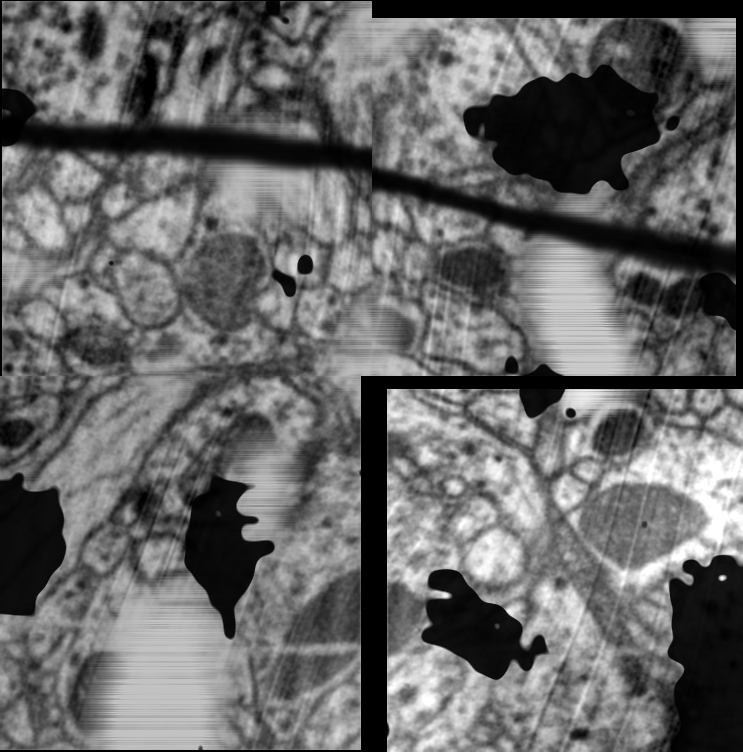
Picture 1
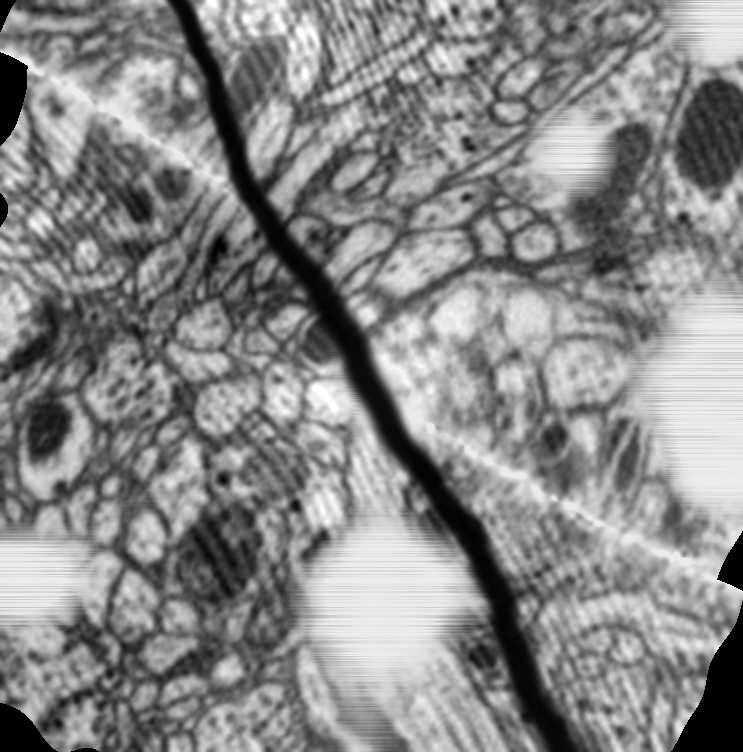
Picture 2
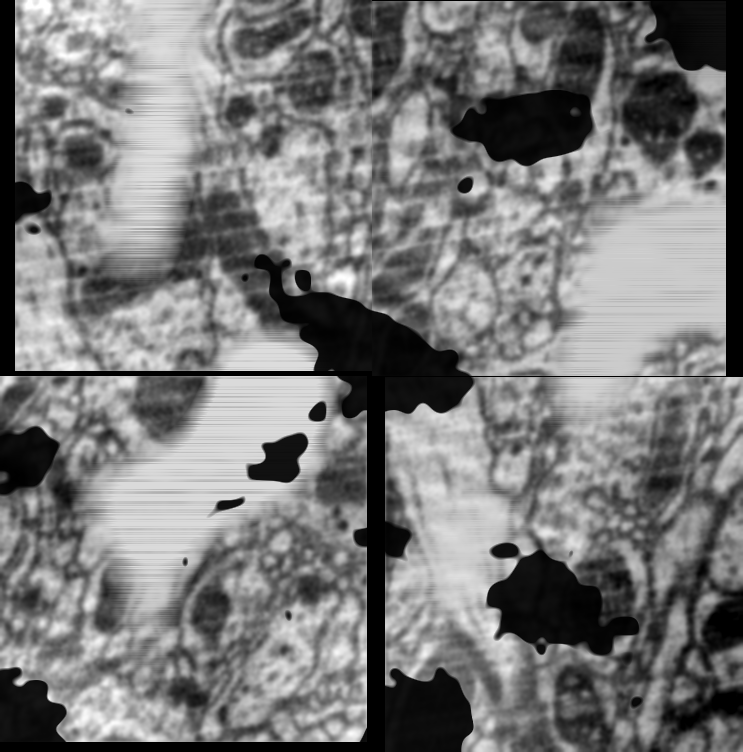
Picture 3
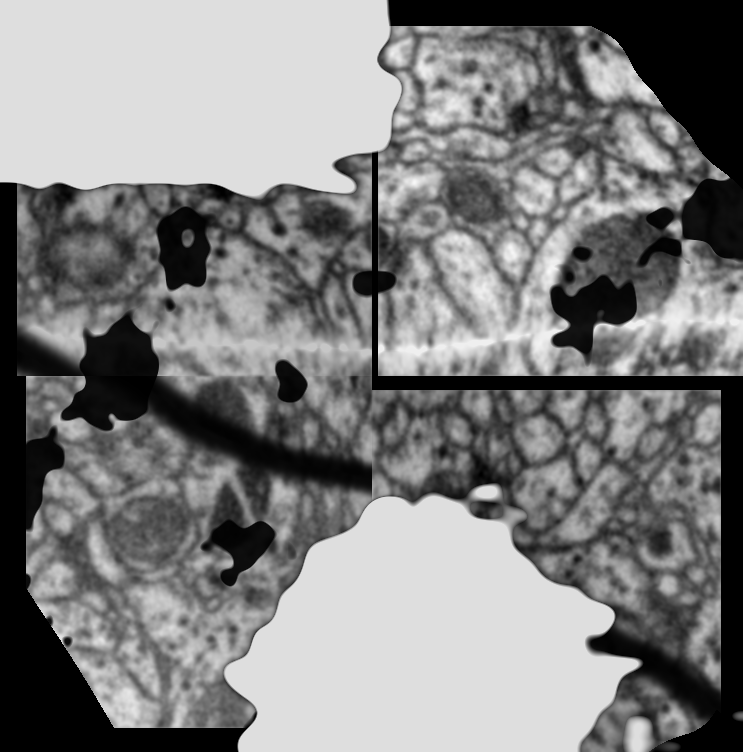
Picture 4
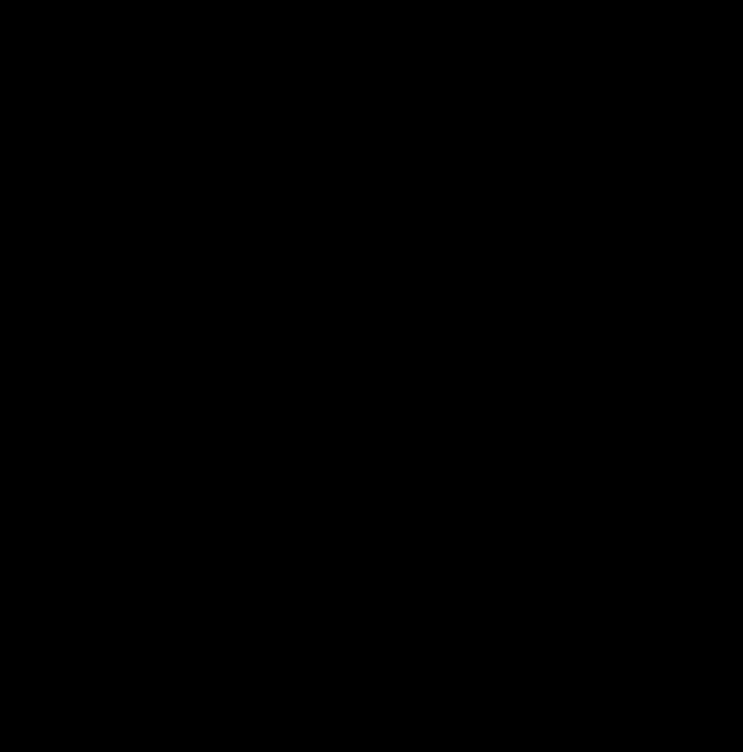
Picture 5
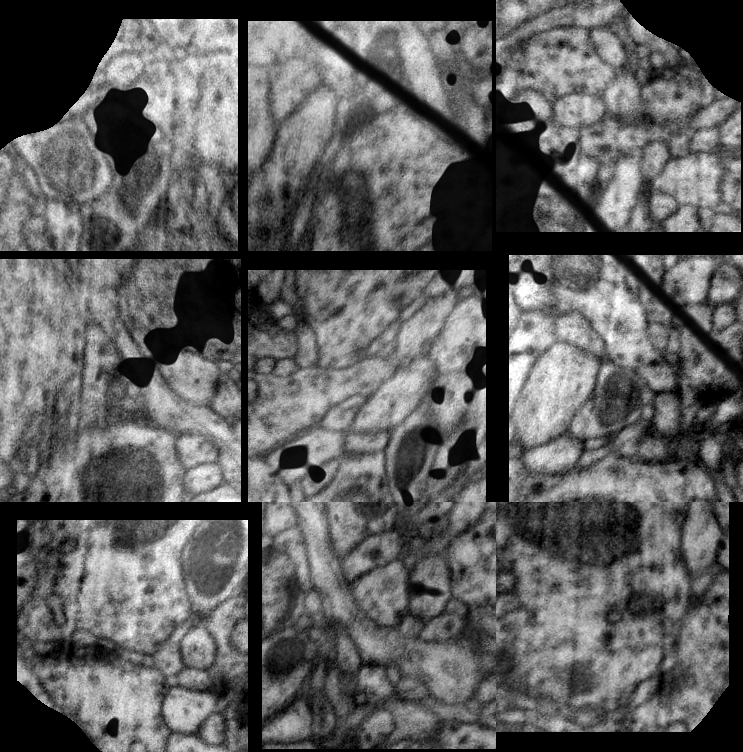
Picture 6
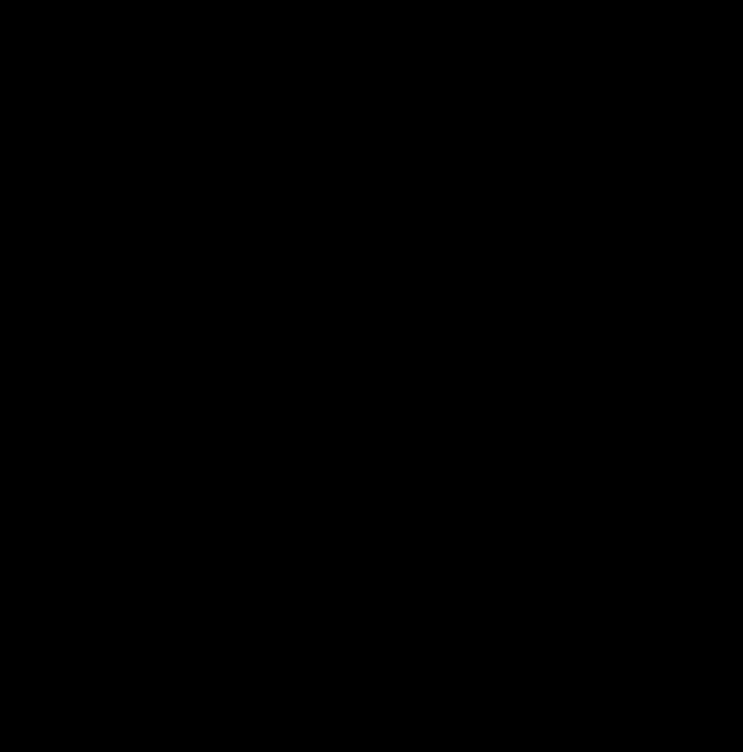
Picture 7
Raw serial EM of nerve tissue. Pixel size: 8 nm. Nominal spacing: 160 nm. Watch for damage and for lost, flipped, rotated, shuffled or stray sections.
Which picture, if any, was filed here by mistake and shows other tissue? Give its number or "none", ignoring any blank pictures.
3

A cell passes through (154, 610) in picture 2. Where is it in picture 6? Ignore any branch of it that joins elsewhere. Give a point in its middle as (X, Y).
(686, 223)

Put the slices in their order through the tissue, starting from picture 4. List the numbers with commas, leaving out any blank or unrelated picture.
4, 6, 1, 2

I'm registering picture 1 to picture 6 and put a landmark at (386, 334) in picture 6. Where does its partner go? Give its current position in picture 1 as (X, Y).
(317, 383)

